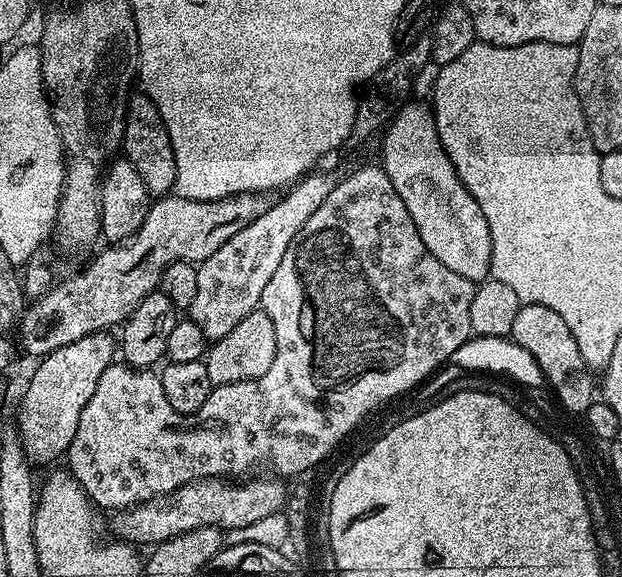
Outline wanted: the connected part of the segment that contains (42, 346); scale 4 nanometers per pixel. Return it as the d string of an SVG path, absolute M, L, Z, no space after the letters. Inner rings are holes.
M259 192L232 195L230 198L214 202L190 201L177 195L157 198L148 208L146 219L128 242L122 241L106 247L82 271L66 281L53 286L47 294L37 298L36 303L27 308L18 324L18 332L24 338L24 347L35 357L54 353L54 349L64 344L72 344L92 332L112 329L128 319L130 313L141 304L142 298L159 288L166 265L174 261L201 264L206 258L218 251L230 237L240 229L260 217L270 206L269 200Z

